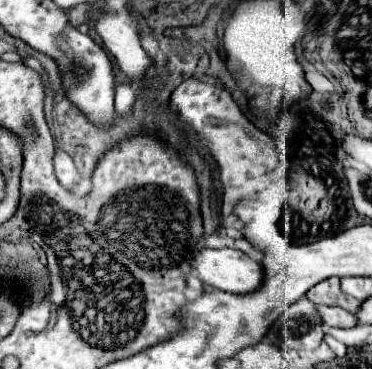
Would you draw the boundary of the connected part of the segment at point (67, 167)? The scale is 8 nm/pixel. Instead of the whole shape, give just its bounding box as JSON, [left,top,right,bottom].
[53,149,79,189]

